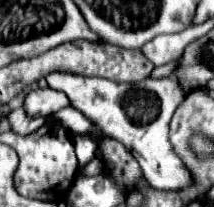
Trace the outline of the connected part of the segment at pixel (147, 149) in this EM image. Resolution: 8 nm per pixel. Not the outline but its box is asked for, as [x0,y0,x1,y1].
[46,73,189,191]

